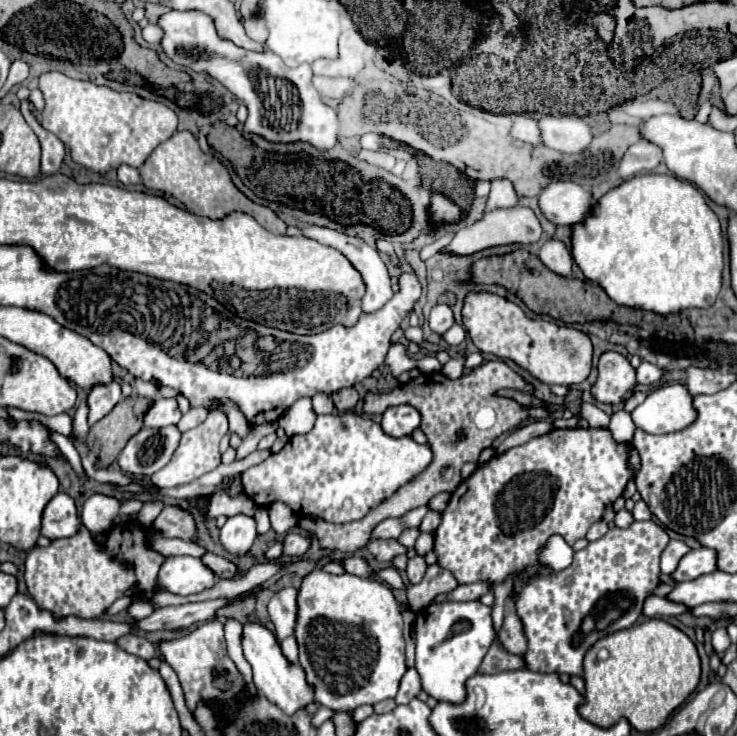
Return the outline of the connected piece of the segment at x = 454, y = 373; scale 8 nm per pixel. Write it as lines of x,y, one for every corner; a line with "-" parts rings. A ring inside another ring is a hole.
455,356
453,360
449,360
445,366
443,366
443,374
447,376
447,378
459,378
461,374
463,374
463,370
465,370
465,356

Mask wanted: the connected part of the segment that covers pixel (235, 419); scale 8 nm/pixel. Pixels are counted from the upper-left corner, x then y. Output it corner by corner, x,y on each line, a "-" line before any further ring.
215,402
215,408
227,414
227,418
229,418
229,430
231,432
237,432
241,438
245,438
249,434
251,426
247,424
245,416
235,408
235,404
231,404
231,402

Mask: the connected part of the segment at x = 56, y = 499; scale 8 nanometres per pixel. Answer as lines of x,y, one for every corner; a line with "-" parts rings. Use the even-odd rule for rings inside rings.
55,494
47,508
43,510
43,528
41,536
47,538
67,538
73,536
79,528
79,516
75,510
75,502
67,494

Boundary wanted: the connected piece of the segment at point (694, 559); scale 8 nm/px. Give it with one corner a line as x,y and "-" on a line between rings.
697,548
697,550
689,550
679,560
675,572
669,578
673,582
683,582
683,580
693,580
697,576
709,574
713,570
717,570
717,566
715,566
715,550

